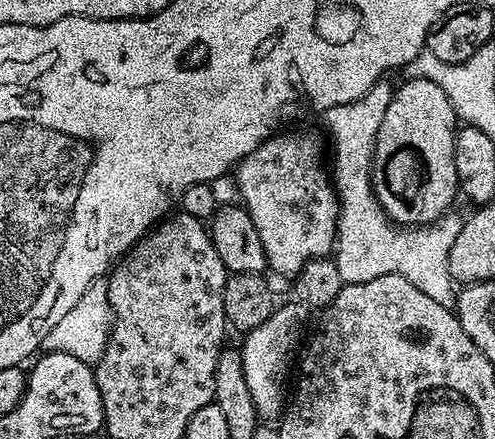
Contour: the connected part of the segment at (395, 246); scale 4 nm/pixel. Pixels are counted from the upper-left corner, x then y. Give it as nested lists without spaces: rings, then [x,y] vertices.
[[[381,80],[373,84],[361,100],[334,106],[325,112],[327,130],[335,145],[333,181],[341,207],[333,260],[344,284],[396,274],[405,276],[409,284],[421,288],[421,292],[437,300],[437,304],[454,307],[457,286],[449,272],[449,248],[453,248],[453,240],[457,240],[457,232],[461,232],[463,218],[455,212],[448,212],[430,225],[396,225],[383,213],[375,189],[371,186],[371,161],[377,132],[385,120],[392,93],[393,86],[387,80]]]

